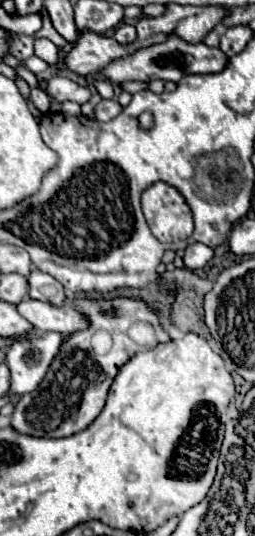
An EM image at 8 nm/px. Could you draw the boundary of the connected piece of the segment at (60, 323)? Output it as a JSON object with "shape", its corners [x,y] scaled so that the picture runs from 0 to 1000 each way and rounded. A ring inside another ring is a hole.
{"shape":[[[90,558],[67,569],[67,580],[137,610],[137,618],[231,618],[231,621],[294,621],[310,614],[341,614],[357,599],[310,584],[278,565],[255,565],[247,573],[208,573],[169,562],[137,558]]]}

